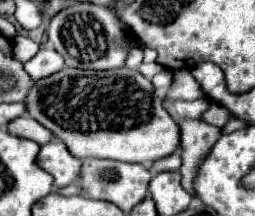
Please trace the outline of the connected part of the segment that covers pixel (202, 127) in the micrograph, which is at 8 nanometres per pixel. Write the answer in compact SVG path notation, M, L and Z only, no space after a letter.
M183 118L179 120L181 126L181 148L183 148L183 166L181 166L181 176L183 176L183 184L185 188L189 188L189 192L193 194L193 176L197 166L201 164L201 160L209 154L209 148L213 148L213 144L217 142L217 136L221 136L221 132L207 124L201 118Z

